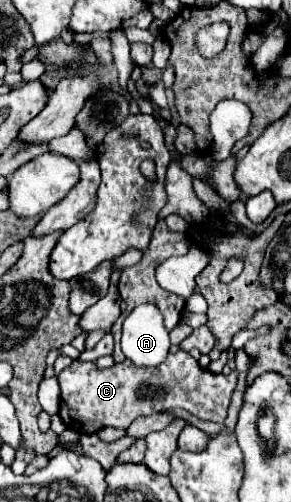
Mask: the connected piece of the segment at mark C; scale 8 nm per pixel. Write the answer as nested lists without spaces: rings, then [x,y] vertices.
[[[179,350],[155,368],[139,368],[131,360],[123,360],[111,368],[99,370],[93,362],[75,360],[59,376],[61,406],[59,416],[67,428],[79,434],[93,434],[105,426],[127,428],[137,416],[183,408],[201,420],[223,424],[231,394],[237,386],[237,370],[231,374],[215,374],[203,368],[189,352]]]

